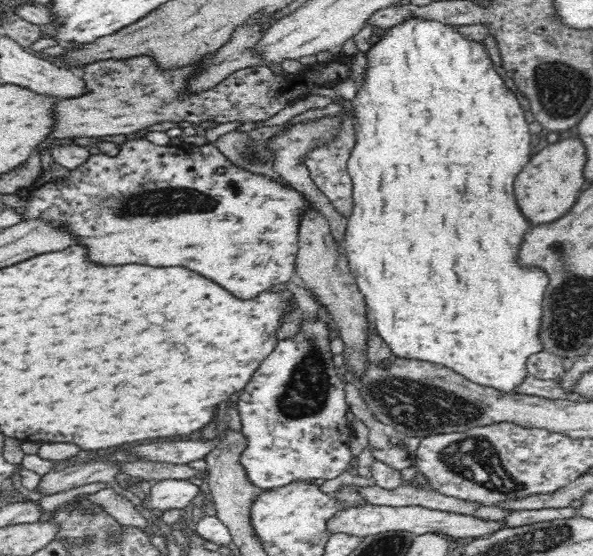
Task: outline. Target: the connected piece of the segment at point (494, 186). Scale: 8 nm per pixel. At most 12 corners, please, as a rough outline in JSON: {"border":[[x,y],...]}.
{"border":[[414,16],[364,52],[341,249],[393,356],[510,394],[520,102]]}

